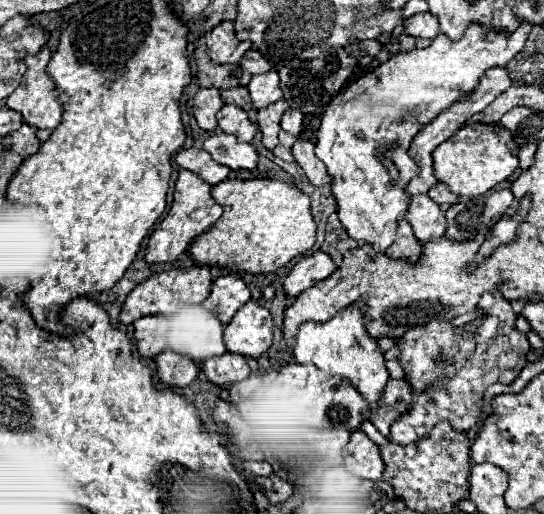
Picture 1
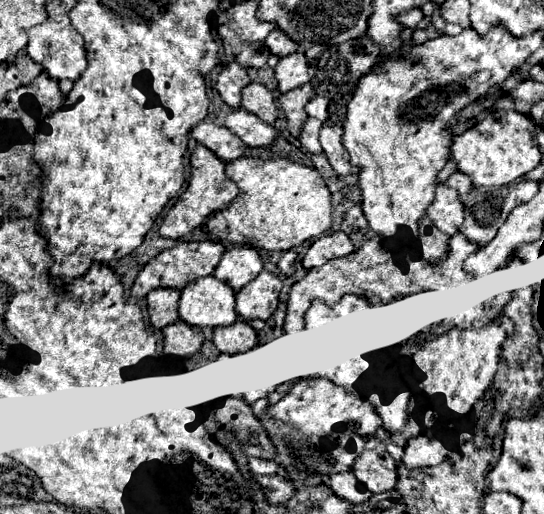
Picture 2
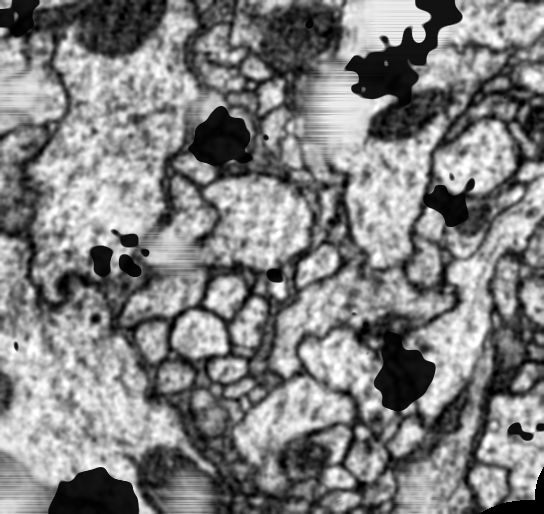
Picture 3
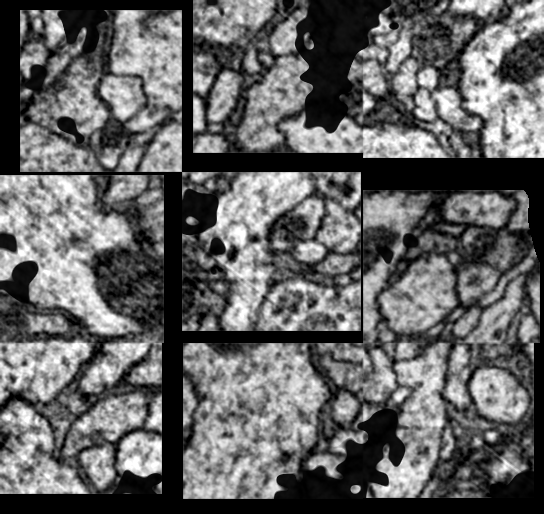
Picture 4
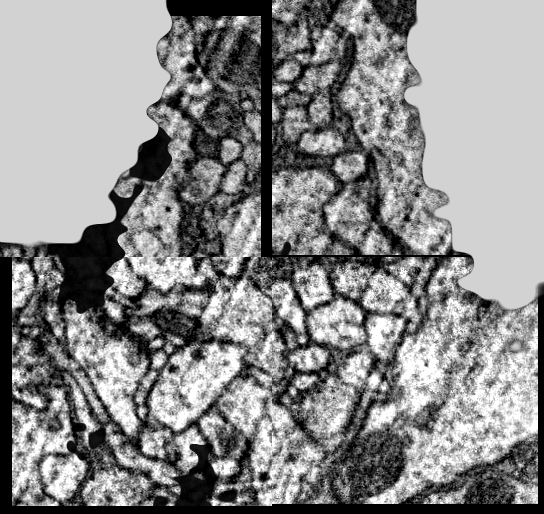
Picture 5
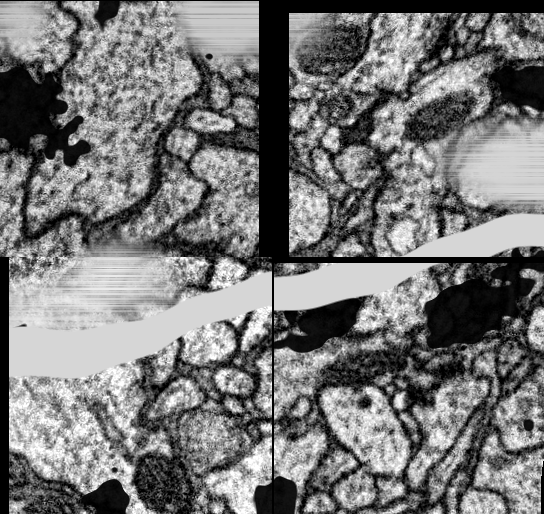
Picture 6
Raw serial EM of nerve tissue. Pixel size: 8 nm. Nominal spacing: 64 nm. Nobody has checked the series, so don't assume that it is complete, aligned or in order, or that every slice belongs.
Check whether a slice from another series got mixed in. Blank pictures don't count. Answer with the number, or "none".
none

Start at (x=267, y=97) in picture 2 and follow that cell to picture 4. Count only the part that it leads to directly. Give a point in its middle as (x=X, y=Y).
(x=369, y=76)

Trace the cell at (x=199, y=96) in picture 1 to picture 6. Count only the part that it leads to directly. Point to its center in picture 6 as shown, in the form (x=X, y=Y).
(x=219, y=95)

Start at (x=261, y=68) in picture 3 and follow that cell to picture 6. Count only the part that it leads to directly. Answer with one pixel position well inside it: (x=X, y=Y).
(x=253, y=65)

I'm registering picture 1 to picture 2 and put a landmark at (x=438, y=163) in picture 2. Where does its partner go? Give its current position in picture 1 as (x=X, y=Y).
(x=418, y=173)

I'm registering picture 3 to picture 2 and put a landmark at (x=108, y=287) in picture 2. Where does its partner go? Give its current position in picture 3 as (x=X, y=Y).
(x=95, y=315)

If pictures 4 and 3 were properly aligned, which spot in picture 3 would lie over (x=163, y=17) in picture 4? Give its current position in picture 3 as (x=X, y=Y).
(x=536, y=410)

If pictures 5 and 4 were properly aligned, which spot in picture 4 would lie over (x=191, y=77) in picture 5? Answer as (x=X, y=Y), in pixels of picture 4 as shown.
(x=463, y=5)

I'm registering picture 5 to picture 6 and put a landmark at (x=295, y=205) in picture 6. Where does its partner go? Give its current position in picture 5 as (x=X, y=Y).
(x=256, y=227)

